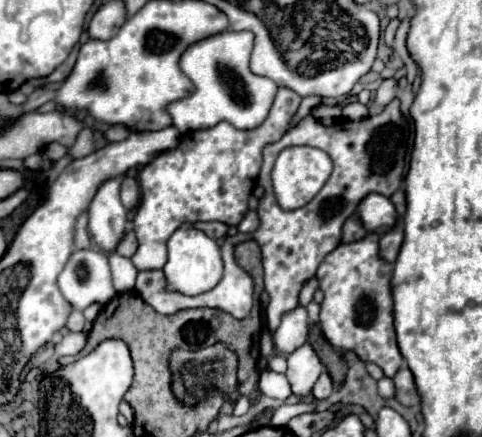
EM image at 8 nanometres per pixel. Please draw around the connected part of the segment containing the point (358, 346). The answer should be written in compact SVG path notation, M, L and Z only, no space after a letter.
M369 232L363 240L351 242L351 244L339 244L331 254L325 256L325 260L319 264L315 278L319 280L319 288L325 294L325 300L321 304L321 330L325 338L341 350L353 350L363 362L375 362L383 368L385 376L395 376L395 372L403 364L403 356L399 352L397 340L395 340L395 328L393 328L393 300L391 300L391 276L393 276L393 264L385 262L379 256L379 236Z

